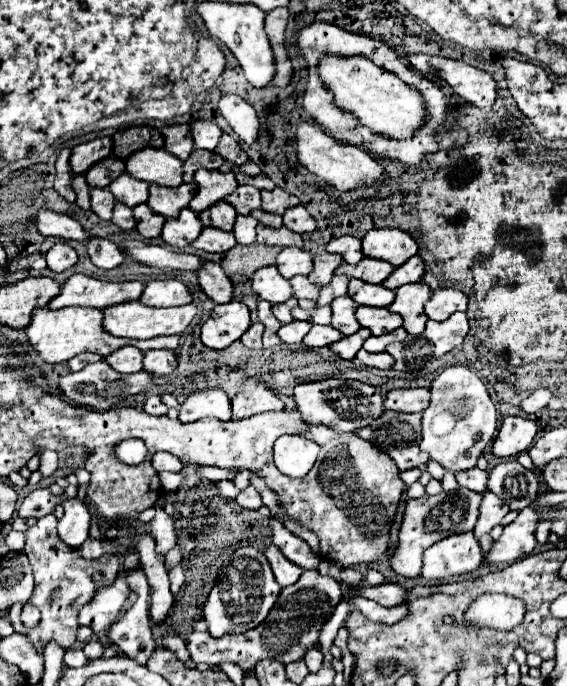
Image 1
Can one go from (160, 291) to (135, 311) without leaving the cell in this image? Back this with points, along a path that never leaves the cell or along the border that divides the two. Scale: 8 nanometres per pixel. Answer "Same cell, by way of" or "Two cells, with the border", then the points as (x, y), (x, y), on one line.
Two cells, with the border (140, 299), (146, 306), (153, 307), (185, 306), (193, 301)

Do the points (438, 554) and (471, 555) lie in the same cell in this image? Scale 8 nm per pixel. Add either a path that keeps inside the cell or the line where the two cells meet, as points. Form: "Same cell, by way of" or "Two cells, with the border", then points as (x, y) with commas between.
Same cell, by way of (455, 561)

